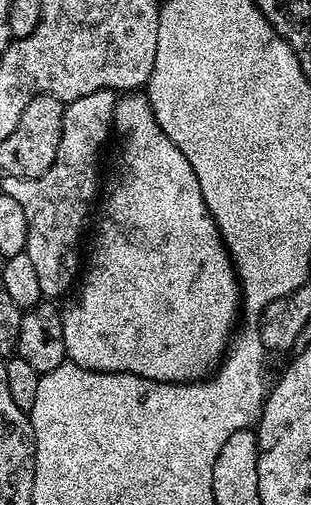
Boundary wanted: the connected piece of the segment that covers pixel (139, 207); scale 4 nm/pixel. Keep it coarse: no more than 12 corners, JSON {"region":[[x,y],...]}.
{"region":[[146,93],[62,311],[86,370],[198,382],[241,314],[197,172]]}

